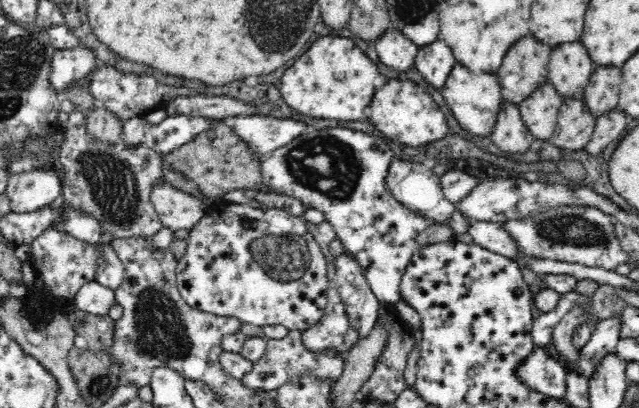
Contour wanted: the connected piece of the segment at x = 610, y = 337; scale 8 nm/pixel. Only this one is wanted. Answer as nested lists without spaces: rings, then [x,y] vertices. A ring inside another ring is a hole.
[[[622,311],[620,312],[621,314],[597,323],[588,343],[579,349],[580,359],[576,365],[578,369],[582,370],[581,375],[587,380],[606,353],[616,352],[616,345],[621,338]]]

